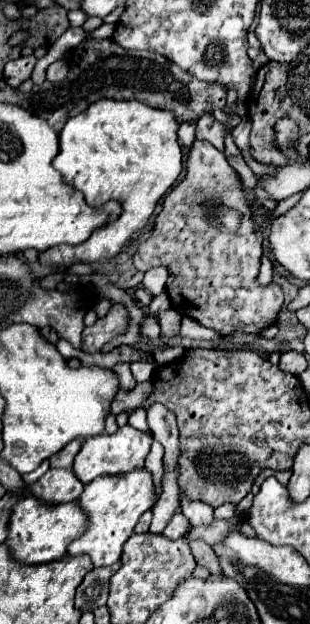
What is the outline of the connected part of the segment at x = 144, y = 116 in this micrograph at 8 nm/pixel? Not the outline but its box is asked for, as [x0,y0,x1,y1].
[40,99,182,265]

